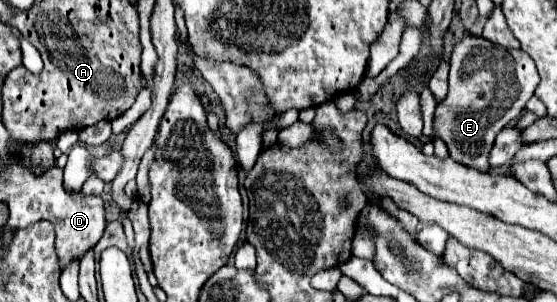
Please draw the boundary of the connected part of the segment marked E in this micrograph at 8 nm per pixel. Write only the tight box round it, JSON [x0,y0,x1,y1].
[435,37,539,171]

